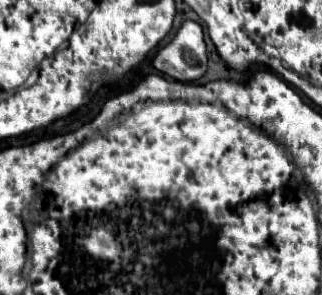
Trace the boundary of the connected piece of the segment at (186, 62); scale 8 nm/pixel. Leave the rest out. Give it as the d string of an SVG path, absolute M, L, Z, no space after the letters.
M183 22L169 46L153 58L153 66L179 82L195 82L207 72L207 46L197 22Z

